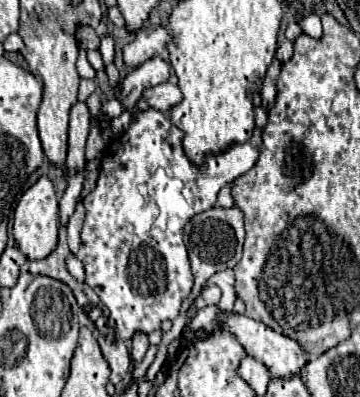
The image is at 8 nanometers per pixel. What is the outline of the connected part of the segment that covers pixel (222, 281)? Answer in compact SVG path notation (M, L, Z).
M233 269L223 270L223 273L219 272L216 273L215 276L211 276L211 278L205 282L205 286L211 284L215 284L215 286L221 288L221 292L223 292L221 302L219 302L221 310L231 312L231 310L233 310L233 302L235 302L235 276Z

